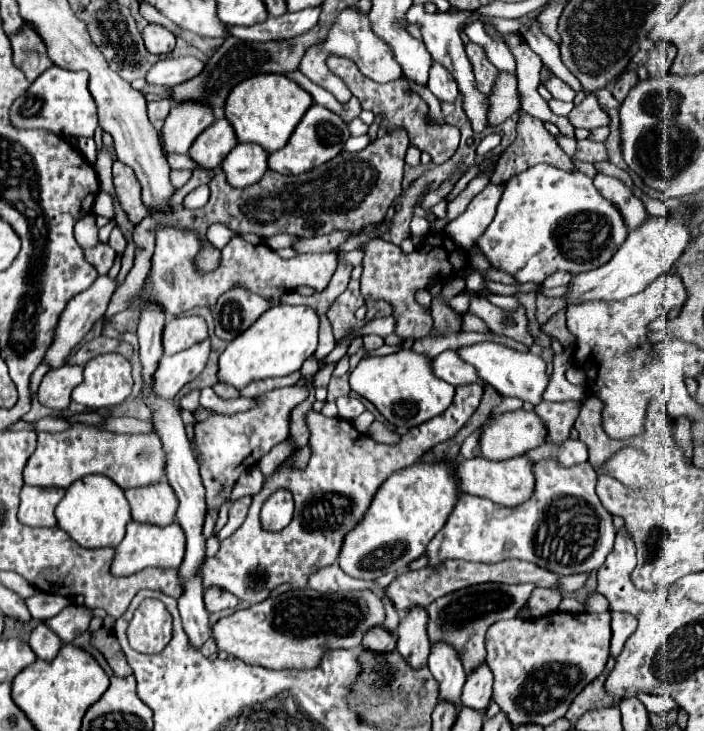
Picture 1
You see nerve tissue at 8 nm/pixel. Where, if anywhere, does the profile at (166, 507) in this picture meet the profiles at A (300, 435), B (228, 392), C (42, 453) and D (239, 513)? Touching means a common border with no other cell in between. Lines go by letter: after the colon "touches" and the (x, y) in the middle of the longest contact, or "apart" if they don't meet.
A: apart
B: apart
C: touches (146, 486)
D: apart

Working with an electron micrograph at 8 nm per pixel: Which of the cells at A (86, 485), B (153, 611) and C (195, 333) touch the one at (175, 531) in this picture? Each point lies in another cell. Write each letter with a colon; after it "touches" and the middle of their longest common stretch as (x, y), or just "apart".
A: touches (124, 533)
B: apart
C: apart

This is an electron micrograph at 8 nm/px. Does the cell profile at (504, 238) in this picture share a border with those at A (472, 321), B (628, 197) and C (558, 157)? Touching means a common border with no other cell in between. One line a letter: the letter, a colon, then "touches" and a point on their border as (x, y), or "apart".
A: apart
B: touches (612, 202)
C: touches (540, 163)

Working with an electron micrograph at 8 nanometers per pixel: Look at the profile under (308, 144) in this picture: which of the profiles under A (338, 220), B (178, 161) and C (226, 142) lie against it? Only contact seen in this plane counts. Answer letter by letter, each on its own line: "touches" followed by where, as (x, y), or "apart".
A: touches (307, 170)
B: apart
C: apart

